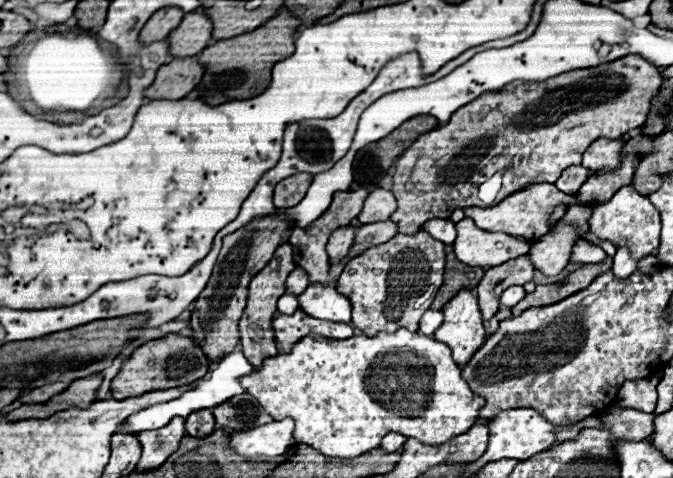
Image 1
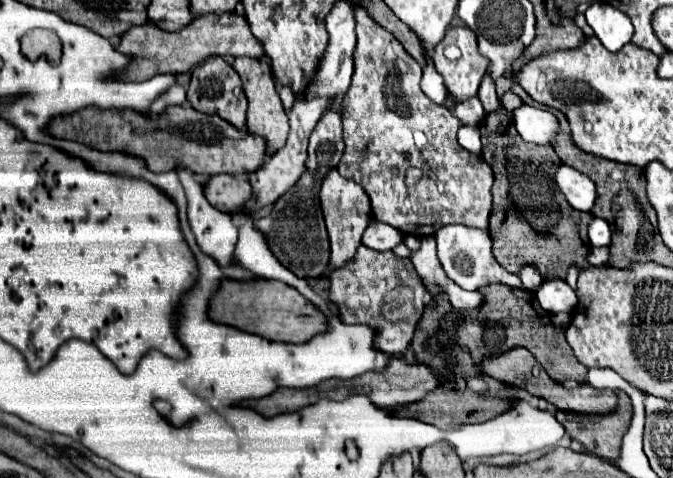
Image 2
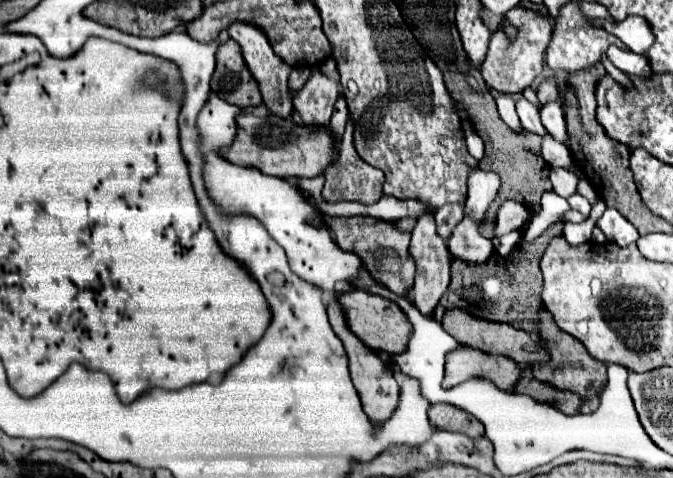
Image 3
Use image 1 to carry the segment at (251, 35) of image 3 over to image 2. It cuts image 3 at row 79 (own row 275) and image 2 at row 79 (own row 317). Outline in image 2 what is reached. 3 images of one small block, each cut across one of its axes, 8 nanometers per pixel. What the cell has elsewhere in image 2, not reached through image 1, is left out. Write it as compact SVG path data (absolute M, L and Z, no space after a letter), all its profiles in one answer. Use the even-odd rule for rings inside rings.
M234 58L234 70L240 74L244 82L244 92L248 96L248 128L252 132L258 132L258 136L266 136L270 154L274 154L276 148L282 148L288 138L288 116L282 108L280 96L276 92L276 80L272 74L270 64L256 60L256 58Z

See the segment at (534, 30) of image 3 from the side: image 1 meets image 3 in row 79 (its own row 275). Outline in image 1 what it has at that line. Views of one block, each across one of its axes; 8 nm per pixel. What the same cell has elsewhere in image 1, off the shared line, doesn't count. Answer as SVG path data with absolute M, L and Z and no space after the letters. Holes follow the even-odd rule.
M518 256L500 266L488 268L484 272L484 278L476 286L484 320L490 320L496 314L498 294L502 294L502 290L506 290L510 286L524 286L526 282L532 282L534 272L536 272L536 268L530 262L530 256Z

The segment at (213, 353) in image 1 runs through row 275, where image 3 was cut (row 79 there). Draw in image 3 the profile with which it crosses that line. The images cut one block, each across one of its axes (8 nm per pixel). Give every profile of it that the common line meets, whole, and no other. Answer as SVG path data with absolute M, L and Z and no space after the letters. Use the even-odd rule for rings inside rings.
M226 40L216 52L216 72L212 76L212 92L228 104L240 108L254 108L262 104L258 82L246 68L238 42Z

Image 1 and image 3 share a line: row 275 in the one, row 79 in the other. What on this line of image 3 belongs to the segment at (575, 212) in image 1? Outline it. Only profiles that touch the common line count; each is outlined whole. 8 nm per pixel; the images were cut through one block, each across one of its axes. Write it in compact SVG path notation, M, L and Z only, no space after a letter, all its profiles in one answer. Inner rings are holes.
M546 78L540 82L538 90L536 90L536 96L542 104L546 102L552 102L552 100L558 100L558 80L556 78Z

